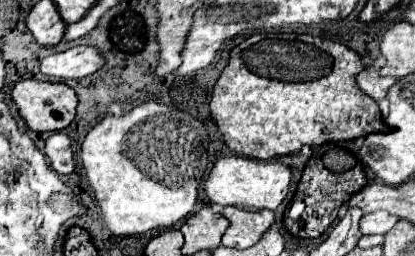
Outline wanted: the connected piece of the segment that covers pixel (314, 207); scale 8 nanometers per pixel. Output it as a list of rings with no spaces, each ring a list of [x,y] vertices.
[[[315,153],[305,169],[303,169],[303,175],[301,175],[301,181],[299,181],[299,187],[297,187],[297,201],[303,201],[307,207],[305,211],[301,213],[301,217],[297,221],[283,221],[285,227],[289,229],[291,235],[299,237],[299,239],[315,239],[315,237],[321,237],[329,227],[331,223],[337,219],[337,213],[339,209],[347,203],[347,199],[357,193],[363,185],[367,183],[365,179],[365,171],[363,171],[363,165],[357,163],[353,169],[349,171],[341,171],[341,173],[335,173],[331,169],[327,169],[323,165],[323,159],[321,159],[321,153]]]

